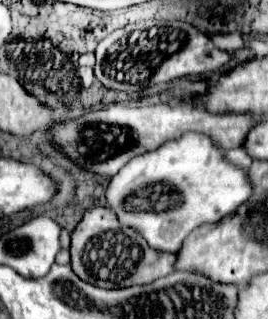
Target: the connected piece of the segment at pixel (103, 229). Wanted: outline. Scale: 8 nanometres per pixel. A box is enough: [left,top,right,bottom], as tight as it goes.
[71,207,177,289]

